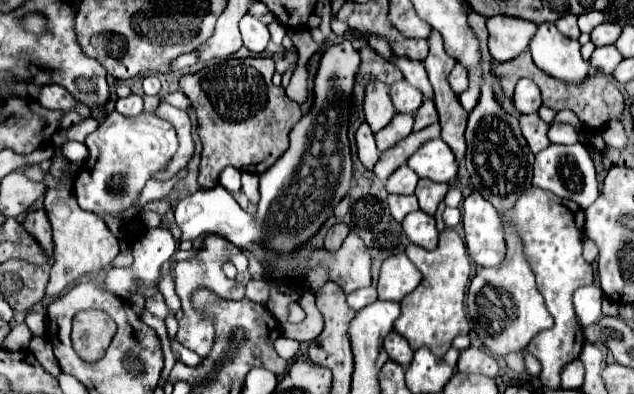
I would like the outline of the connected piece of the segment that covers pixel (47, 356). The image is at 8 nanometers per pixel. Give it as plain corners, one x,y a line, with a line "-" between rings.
34,338
34,340
30,342
30,350
34,352
36,360
40,360
42,368
46,368
54,378
60,376
60,366
58,366
58,362
56,362
56,358
54,358
54,352
52,352
52,346
50,346
48,340
44,340
44,338

